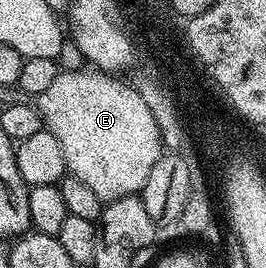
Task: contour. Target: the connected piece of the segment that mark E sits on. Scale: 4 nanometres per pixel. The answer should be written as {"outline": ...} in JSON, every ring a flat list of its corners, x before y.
{"outline":[[94,68,86,69,64,69,50,88,37,96,37,105,44,127,57,136,61,152,65,152,67,174,82,180,106,204,130,194,138,195,142,191,153,164,157,164,160,154,164,153,165,138,157,120,153,120,153,112,149,112,146,97,140,91,138,94,133,87,126,86,120,77,104,74]]}

